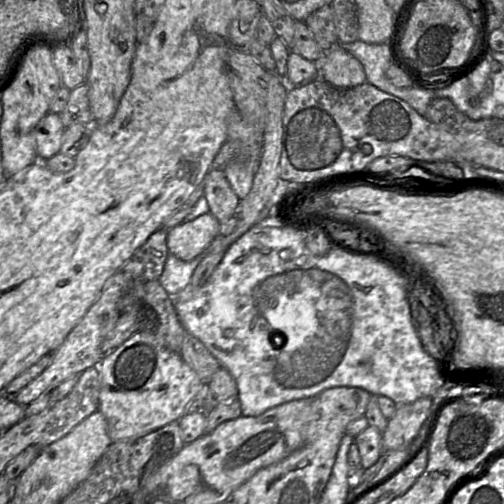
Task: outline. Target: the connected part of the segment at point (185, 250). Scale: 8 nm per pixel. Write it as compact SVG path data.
M210 212L193 221L183 221L168 230L167 248L169 254L182 261L191 261L206 250L219 235L220 223Z

